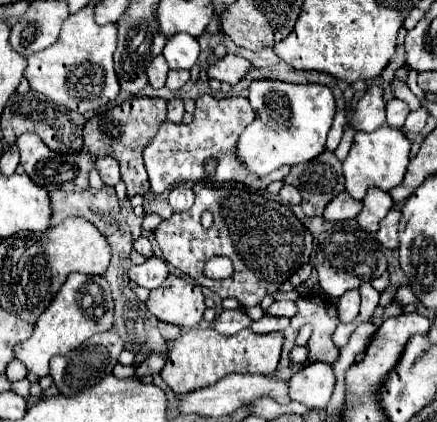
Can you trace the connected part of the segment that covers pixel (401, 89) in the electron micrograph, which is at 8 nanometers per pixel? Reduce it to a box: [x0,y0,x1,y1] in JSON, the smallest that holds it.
[391,79,421,109]

